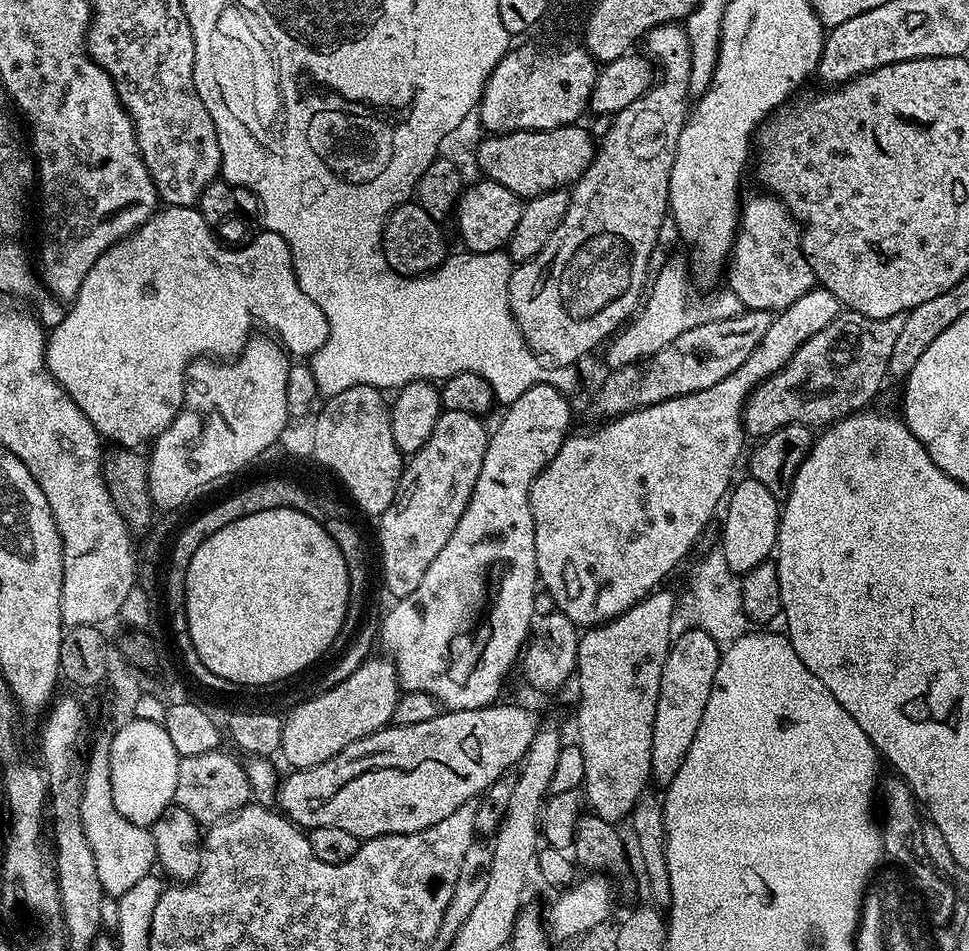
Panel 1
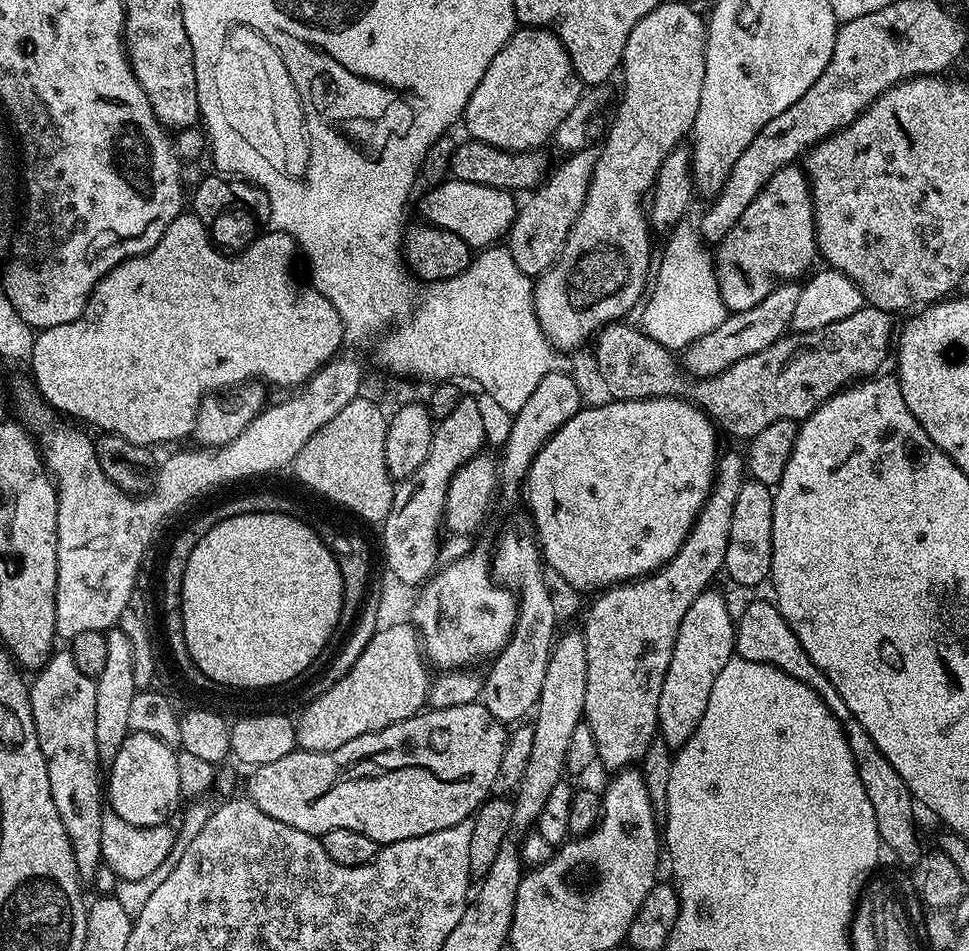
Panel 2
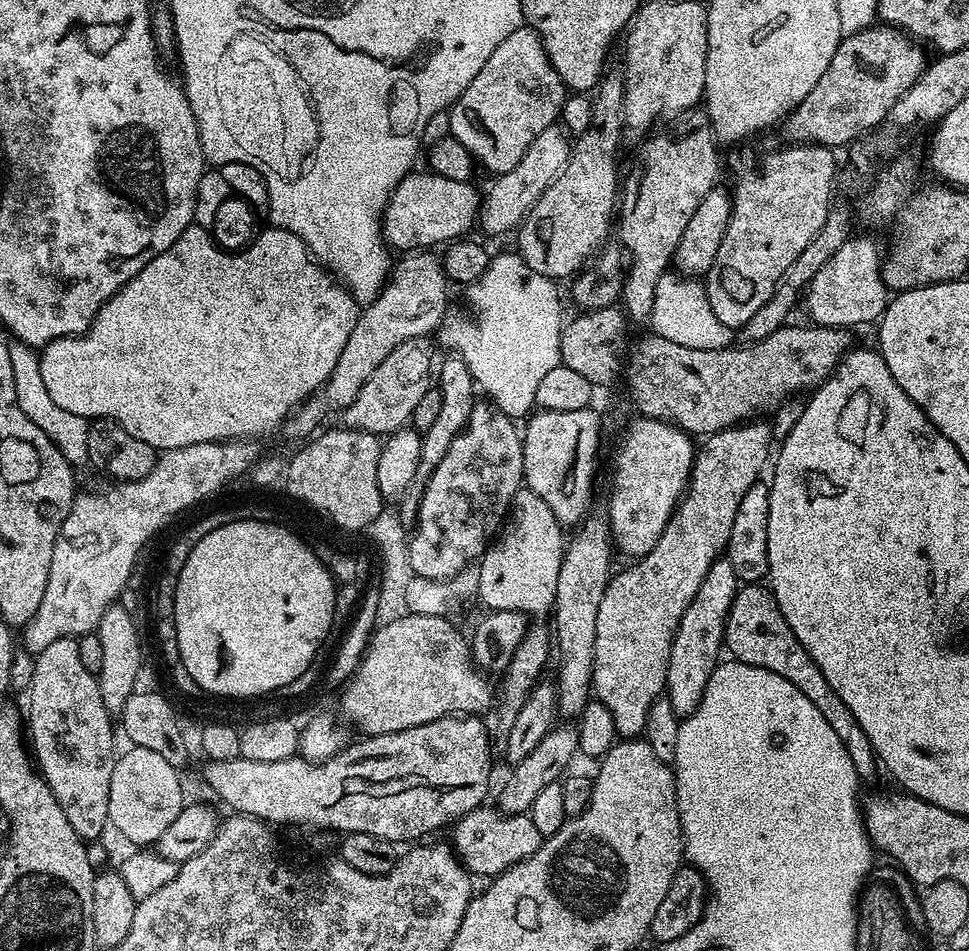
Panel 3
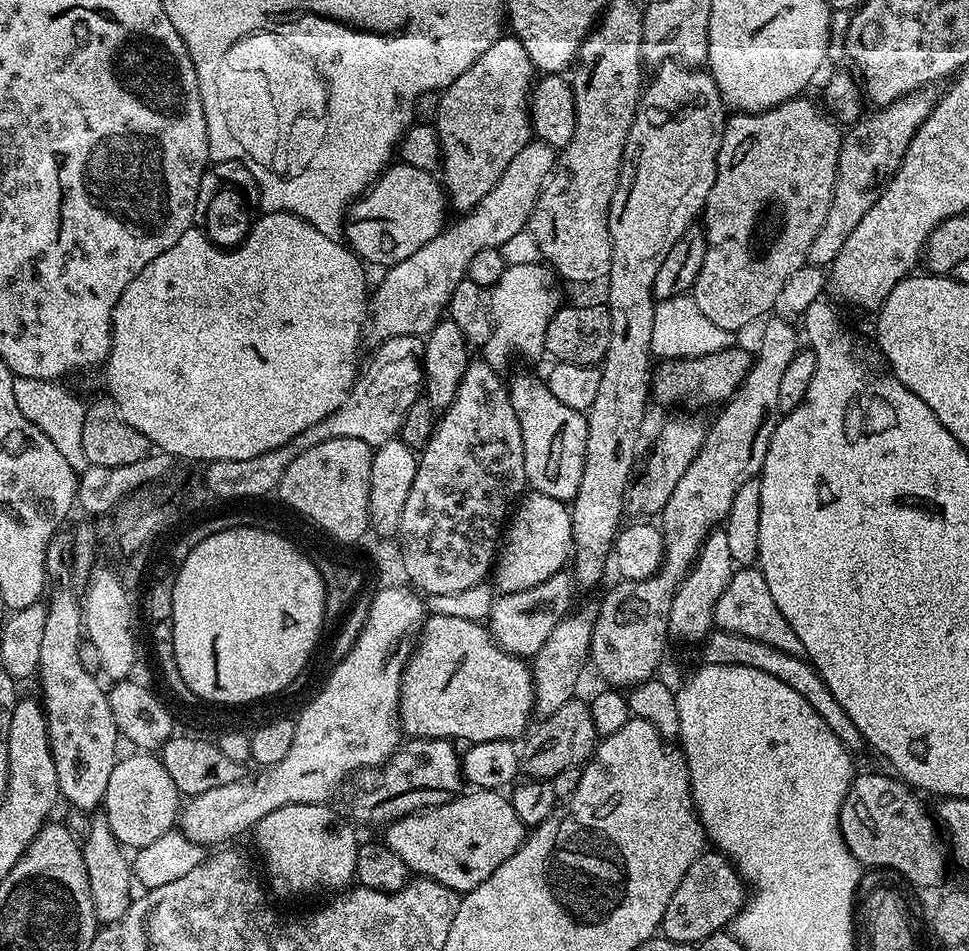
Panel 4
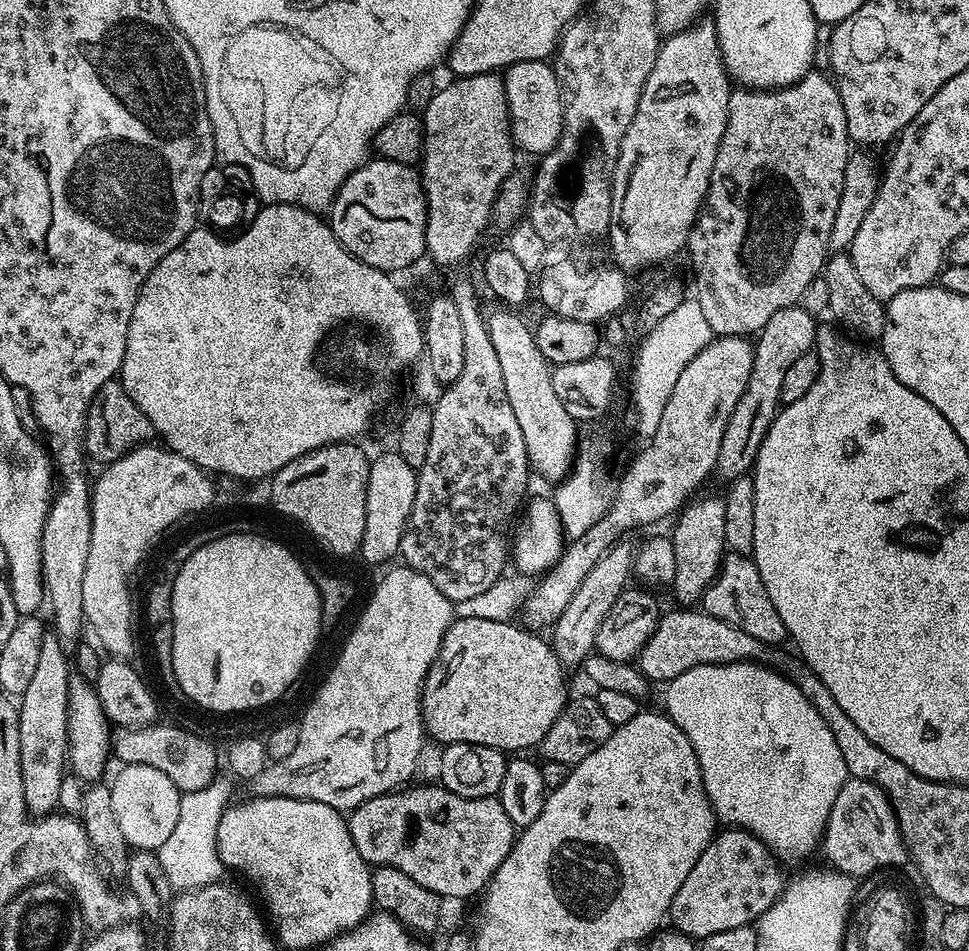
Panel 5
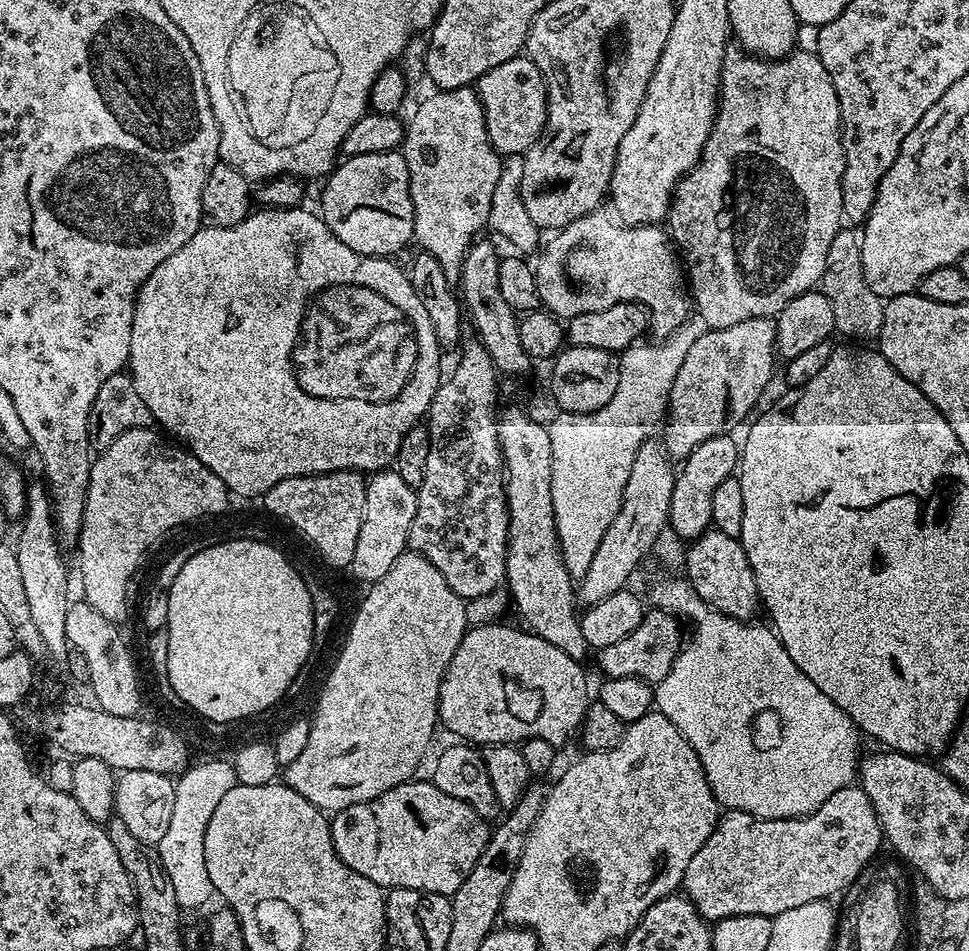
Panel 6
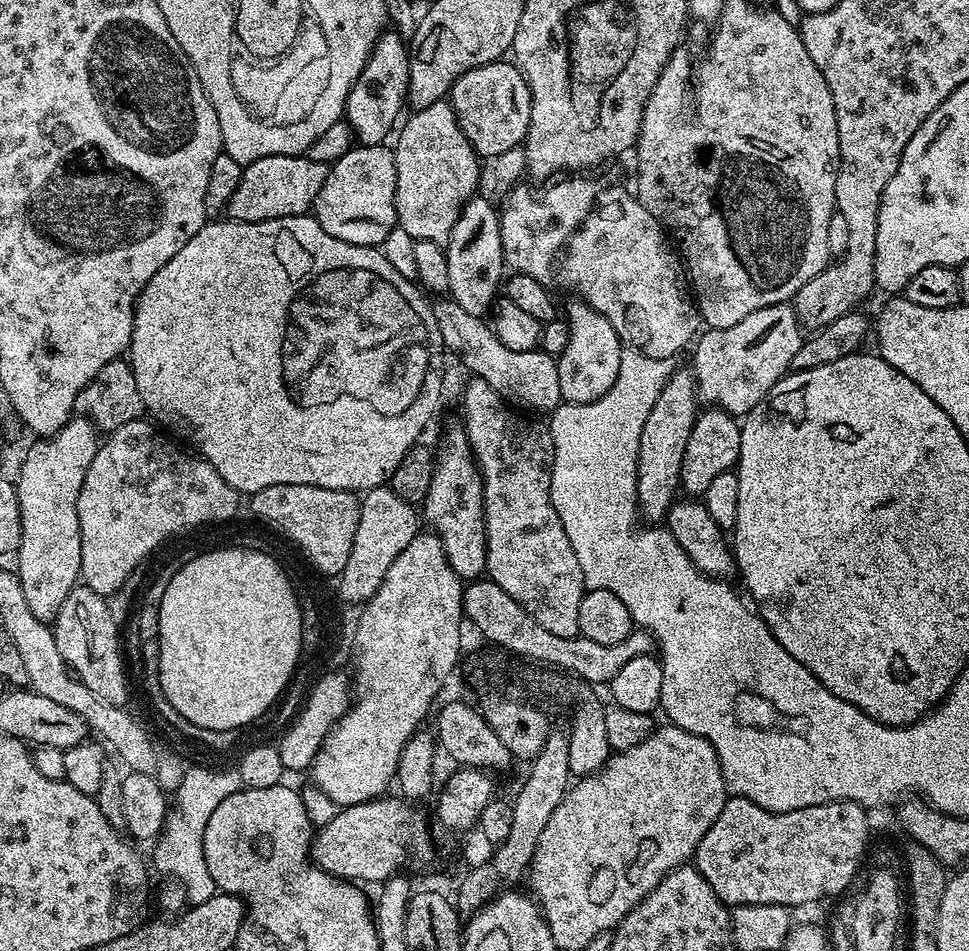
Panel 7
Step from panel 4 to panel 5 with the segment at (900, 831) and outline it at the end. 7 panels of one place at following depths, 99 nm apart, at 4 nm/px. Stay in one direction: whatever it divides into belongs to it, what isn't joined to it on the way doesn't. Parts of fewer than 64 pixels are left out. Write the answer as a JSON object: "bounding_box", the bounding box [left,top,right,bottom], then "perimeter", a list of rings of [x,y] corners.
{"bounding_box":[822,778,909,878],"perimeter":[[[851,778],[844,783],[842,790],[838,790],[838,798],[834,798],[834,806],[824,827],[822,852],[823,848],[825,858],[832,863],[829,865],[853,878],[868,876],[879,868],[892,868],[909,859],[886,793],[870,782]]]}

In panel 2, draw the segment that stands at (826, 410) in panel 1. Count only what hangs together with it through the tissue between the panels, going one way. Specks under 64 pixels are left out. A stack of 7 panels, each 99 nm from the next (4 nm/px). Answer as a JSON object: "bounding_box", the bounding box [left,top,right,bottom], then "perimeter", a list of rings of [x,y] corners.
{"bounding_box":[594,306,893,442],"perimeter":[[[865,306],[850,314],[850,318],[830,322],[818,330],[785,334],[766,350],[758,350],[758,354],[750,354],[750,358],[742,358],[742,362],[734,362],[734,366],[722,370],[717,376],[707,378],[689,378],[678,367],[678,356],[673,349],[654,342],[654,338],[647,336],[635,323],[632,325],[628,324],[629,322],[617,322],[607,324],[594,337],[596,372],[600,375],[605,390],[609,392],[607,395],[613,400],[649,400],[659,396],[687,398],[708,413],[712,423],[721,433],[729,432],[730,435],[737,436],[741,442],[747,442],[754,434],[766,430],[770,422],[802,422],[816,408],[821,408],[836,392],[875,377],[883,369],[880,367],[888,360],[888,347],[892,344],[892,320],[893,313]]]}

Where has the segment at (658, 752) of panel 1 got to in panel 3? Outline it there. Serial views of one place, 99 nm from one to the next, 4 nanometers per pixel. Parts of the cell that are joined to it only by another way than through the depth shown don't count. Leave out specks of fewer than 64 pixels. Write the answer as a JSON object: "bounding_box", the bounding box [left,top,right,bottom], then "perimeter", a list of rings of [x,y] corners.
{"bounding_box":[666,558,737,718],"perimeter":[[[727,558],[716,559],[710,570],[706,570],[706,578],[702,578],[702,586],[698,586],[694,602],[686,606],[686,614],[682,614],[678,630],[672,635],[666,698],[670,706],[674,706],[674,714],[681,718],[692,716],[694,710],[698,710],[706,694],[710,674],[714,674],[717,664],[721,663],[720,650],[722,652],[725,647],[724,630],[727,626],[727,616],[730,614],[737,589],[734,566],[730,566]]]}

